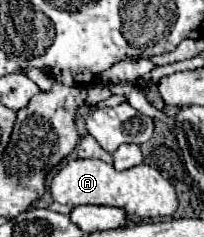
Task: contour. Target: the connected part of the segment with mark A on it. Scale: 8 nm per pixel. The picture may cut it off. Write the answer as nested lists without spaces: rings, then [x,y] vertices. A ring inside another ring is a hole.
[[[68,160],[60,172],[54,176],[50,186],[54,202],[80,206],[80,204],[100,204],[100,206],[118,206],[124,208],[128,216],[138,218],[160,218],[172,216],[178,208],[176,188],[166,180],[160,170],[146,164],[128,168],[124,172],[114,170],[114,166],[102,160]]]

